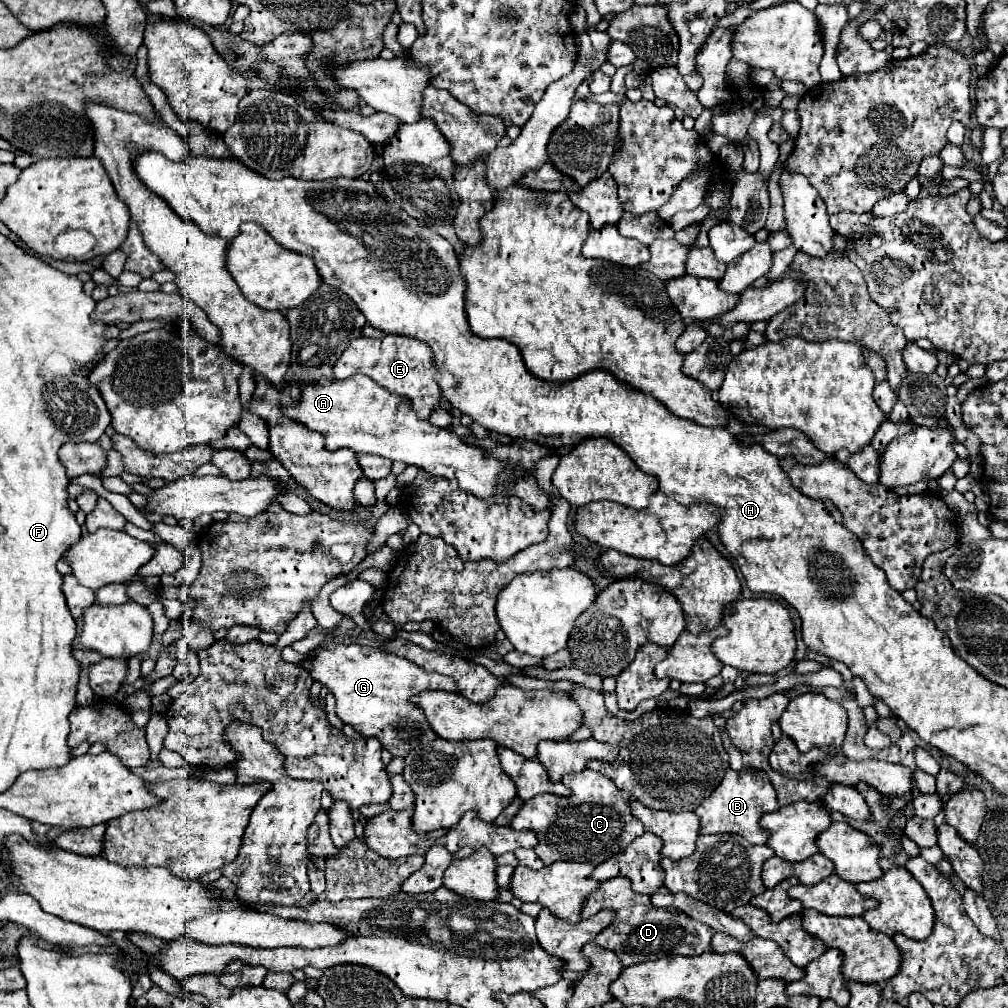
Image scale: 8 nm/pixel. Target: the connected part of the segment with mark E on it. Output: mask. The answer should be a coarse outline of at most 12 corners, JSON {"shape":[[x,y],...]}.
{"shape":[[359,337],[335,379],[367,375],[409,399],[419,419],[439,407],[431,349],[413,337]]}

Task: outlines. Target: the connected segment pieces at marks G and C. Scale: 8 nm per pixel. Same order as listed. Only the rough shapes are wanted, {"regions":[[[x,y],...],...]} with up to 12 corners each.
{"regions":[[[363,645],[301,667],[337,717],[395,757],[437,739],[411,697],[451,677]],[[593,769],[535,795],[511,829],[535,853],[599,865],[643,835],[629,793]]]}

